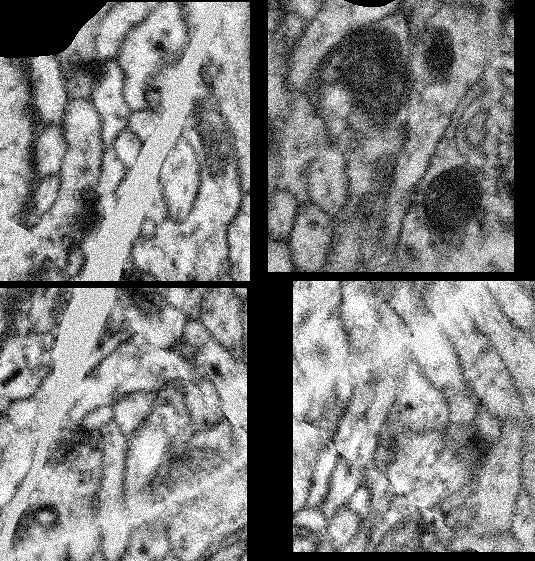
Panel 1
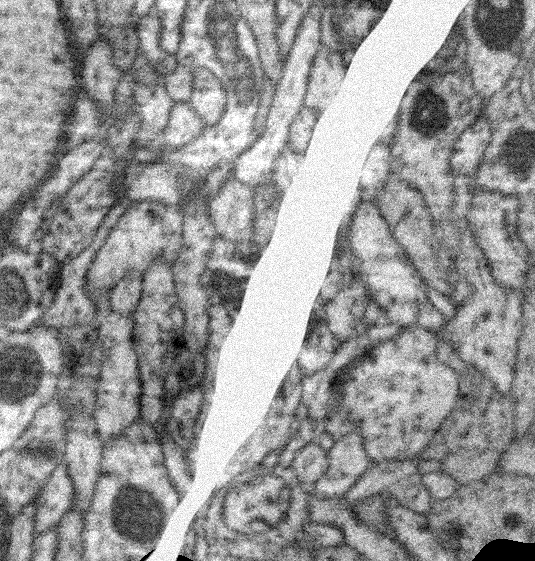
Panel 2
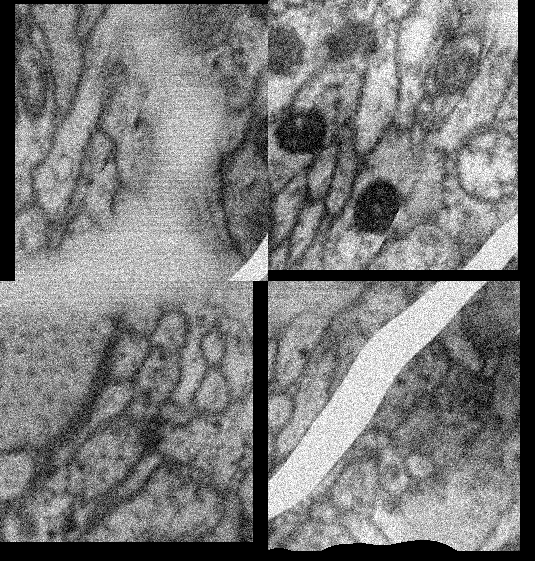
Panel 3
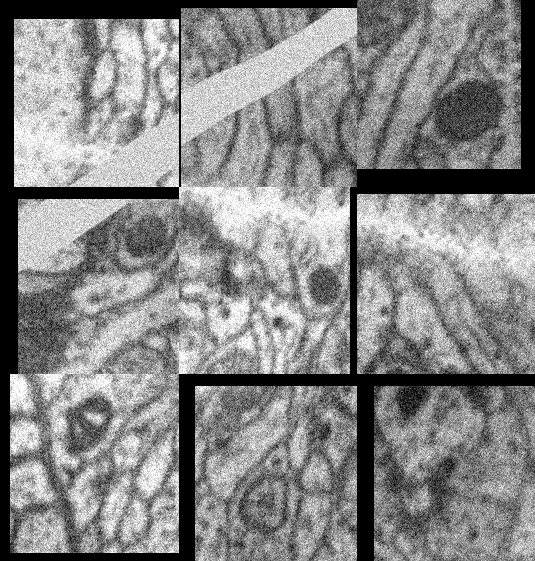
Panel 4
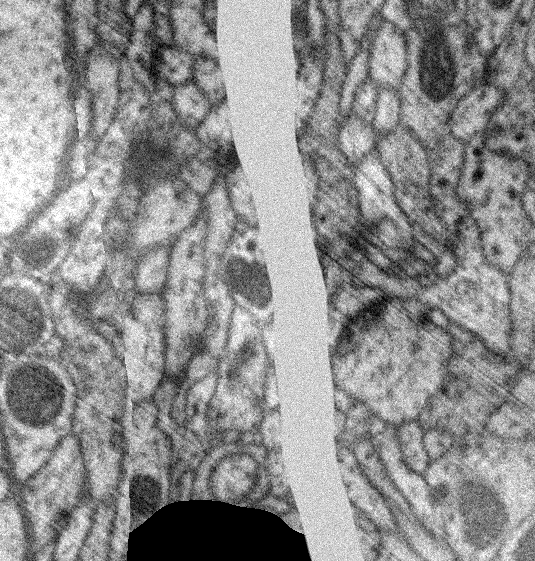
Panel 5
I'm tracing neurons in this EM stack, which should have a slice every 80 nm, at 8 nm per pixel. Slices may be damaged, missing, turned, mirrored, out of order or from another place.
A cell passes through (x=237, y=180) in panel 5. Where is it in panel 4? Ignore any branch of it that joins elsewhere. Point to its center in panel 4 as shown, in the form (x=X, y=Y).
(x=272, y=249)

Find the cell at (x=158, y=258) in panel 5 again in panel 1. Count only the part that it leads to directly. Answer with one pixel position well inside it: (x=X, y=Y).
(x=130, y=412)

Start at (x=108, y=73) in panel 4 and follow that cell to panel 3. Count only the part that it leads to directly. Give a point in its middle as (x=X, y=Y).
(x=131, y=351)

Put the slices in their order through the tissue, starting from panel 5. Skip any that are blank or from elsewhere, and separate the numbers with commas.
5, 2, 3, 1, 4

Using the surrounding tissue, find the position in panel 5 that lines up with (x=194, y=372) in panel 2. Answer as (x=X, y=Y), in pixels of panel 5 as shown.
(x=216, y=365)

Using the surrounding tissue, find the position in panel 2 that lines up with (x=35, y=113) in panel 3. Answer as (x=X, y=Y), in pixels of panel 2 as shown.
(x=246, y=110)

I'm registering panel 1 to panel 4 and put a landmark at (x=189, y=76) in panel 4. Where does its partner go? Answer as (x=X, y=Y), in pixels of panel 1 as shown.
(x=184, y=170)

